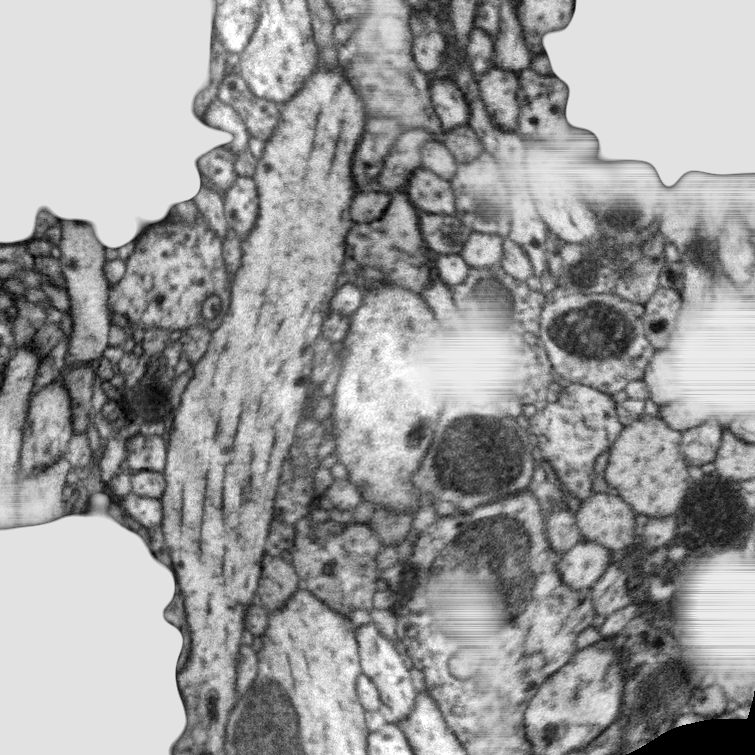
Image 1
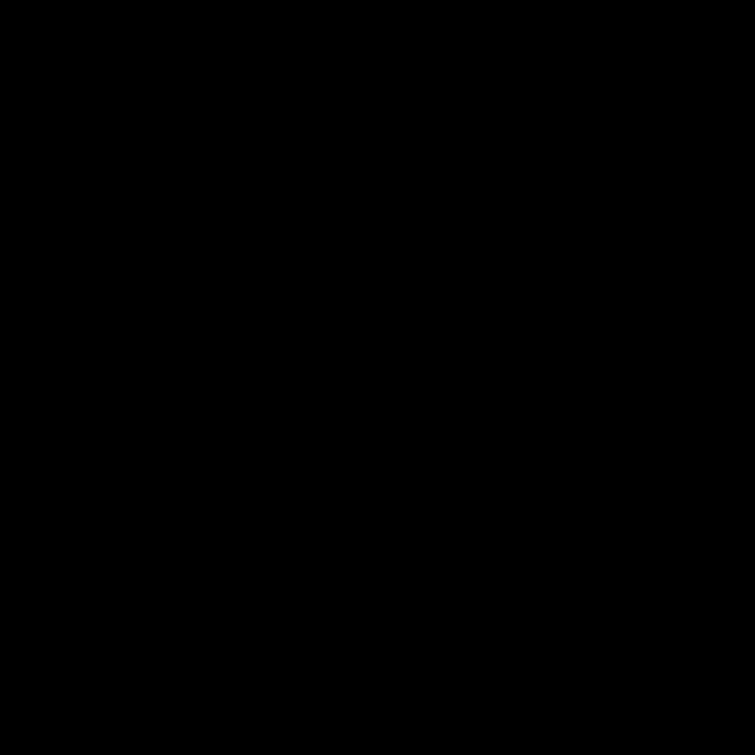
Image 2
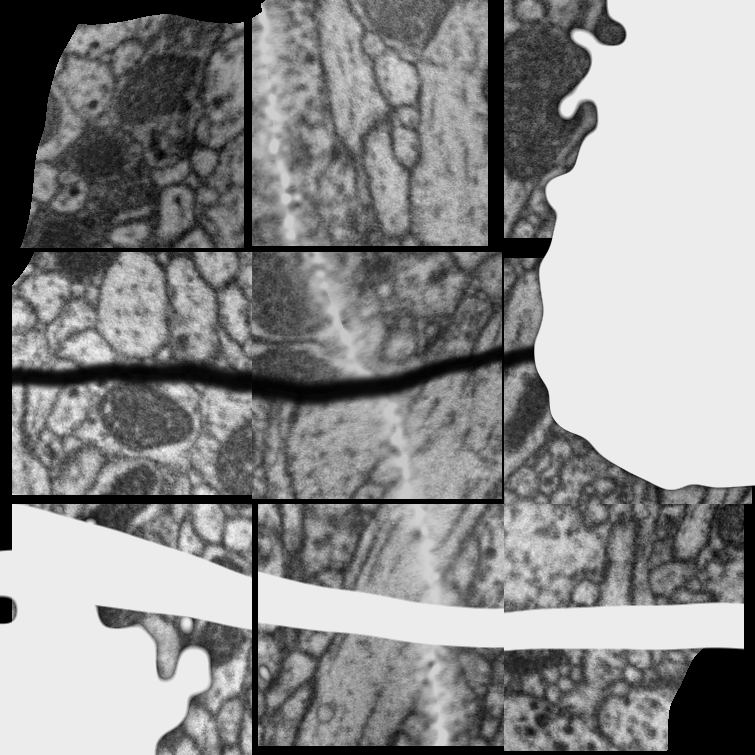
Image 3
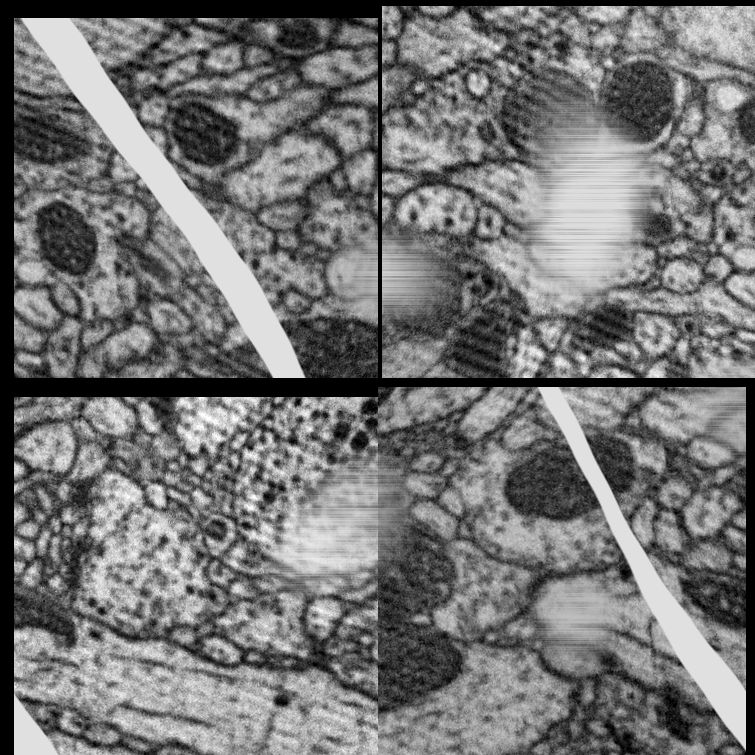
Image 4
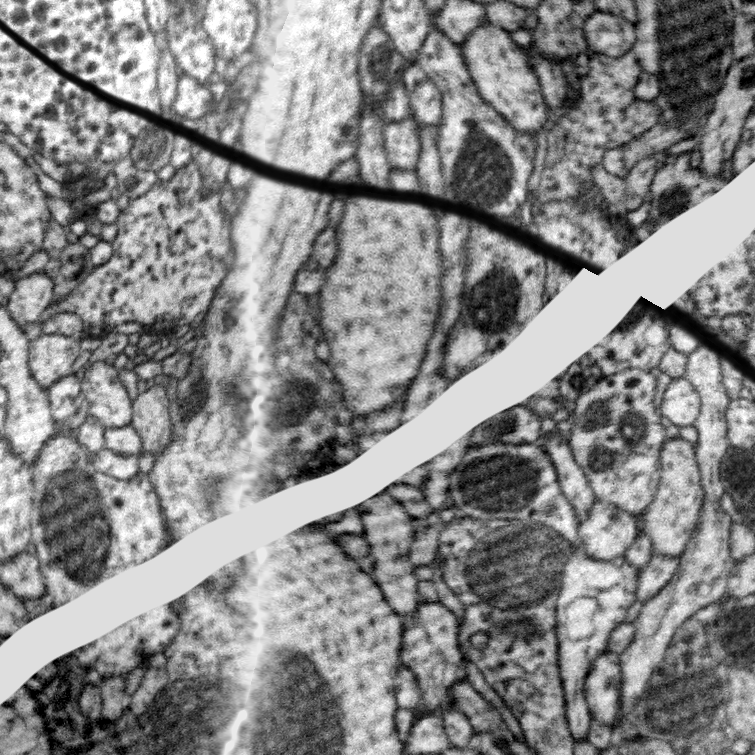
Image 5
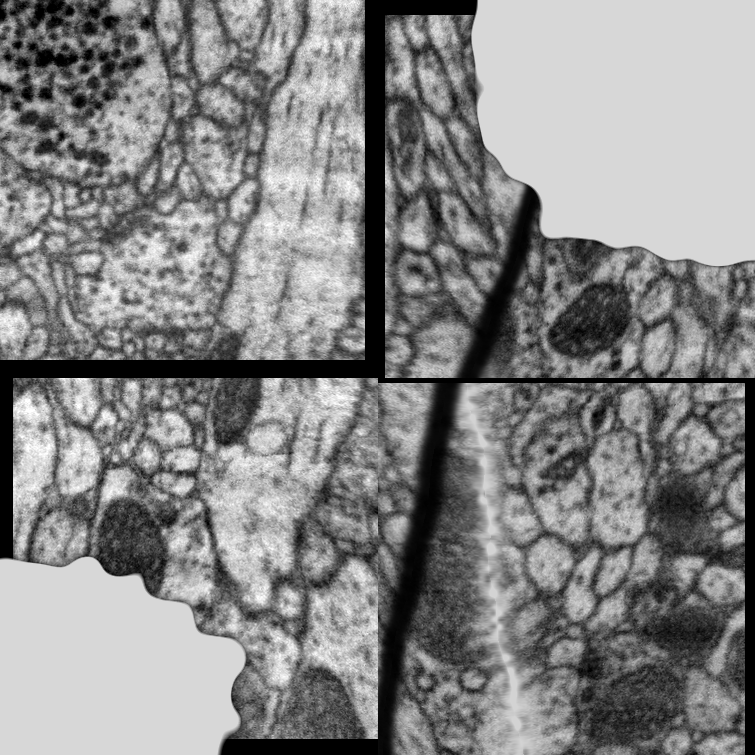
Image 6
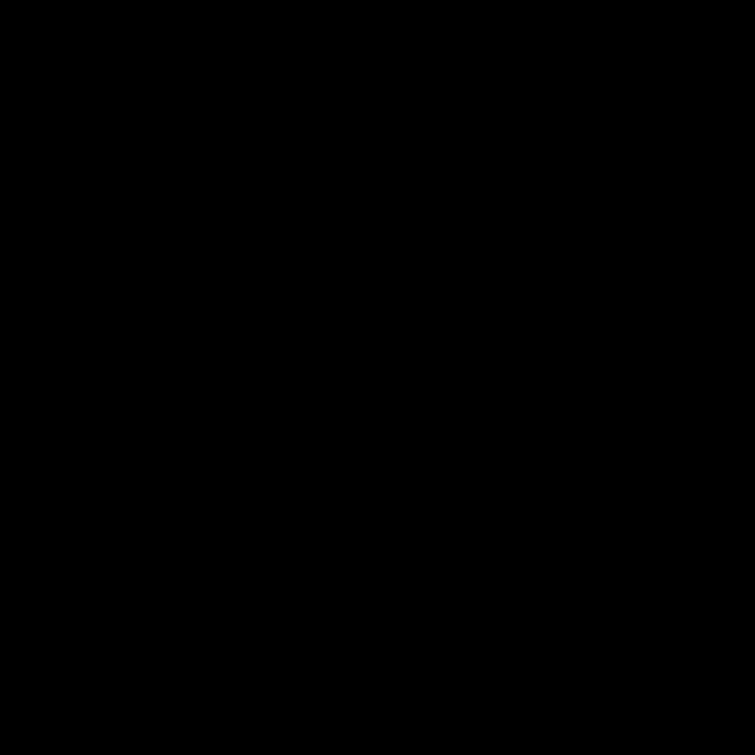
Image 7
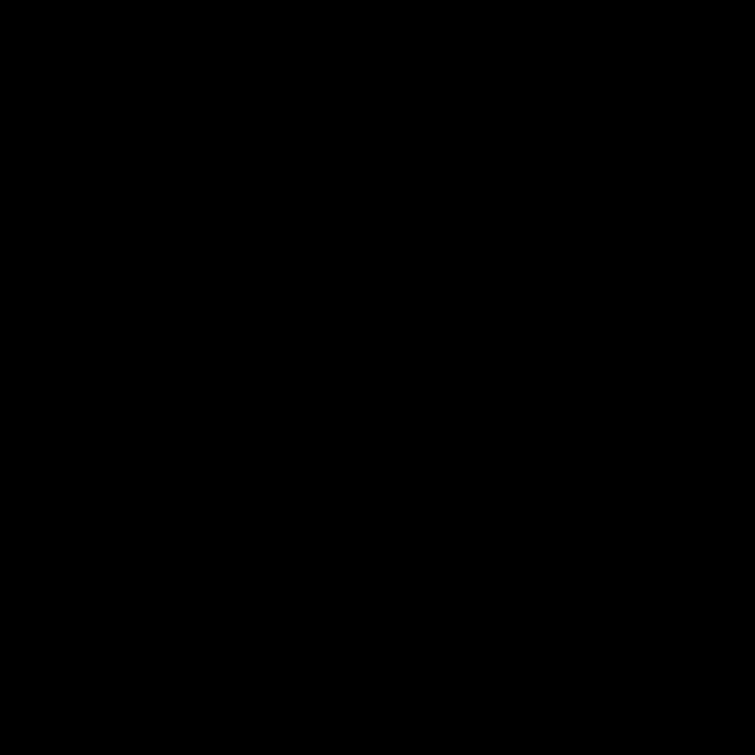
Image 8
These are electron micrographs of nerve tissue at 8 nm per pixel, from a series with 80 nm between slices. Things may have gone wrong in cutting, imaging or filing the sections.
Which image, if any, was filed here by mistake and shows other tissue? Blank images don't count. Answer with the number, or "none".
none

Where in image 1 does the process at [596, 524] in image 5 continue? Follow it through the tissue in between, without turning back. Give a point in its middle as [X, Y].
[585, 566]

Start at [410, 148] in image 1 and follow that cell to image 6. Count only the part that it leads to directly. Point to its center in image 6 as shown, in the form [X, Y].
[419, 224]

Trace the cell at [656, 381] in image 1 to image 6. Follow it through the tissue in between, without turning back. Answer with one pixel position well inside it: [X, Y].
[657, 348]

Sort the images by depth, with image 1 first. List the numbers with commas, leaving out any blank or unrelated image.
1, 3, 6, 4, 5

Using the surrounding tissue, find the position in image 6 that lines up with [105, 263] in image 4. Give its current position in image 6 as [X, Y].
[613, 267]

